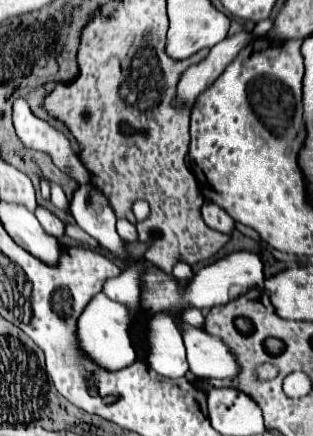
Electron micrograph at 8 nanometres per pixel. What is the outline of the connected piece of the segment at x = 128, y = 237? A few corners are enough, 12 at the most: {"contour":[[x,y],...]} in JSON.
{"contour":[[117,220],[117,234],[125,242],[137,242],[135,226]]}

